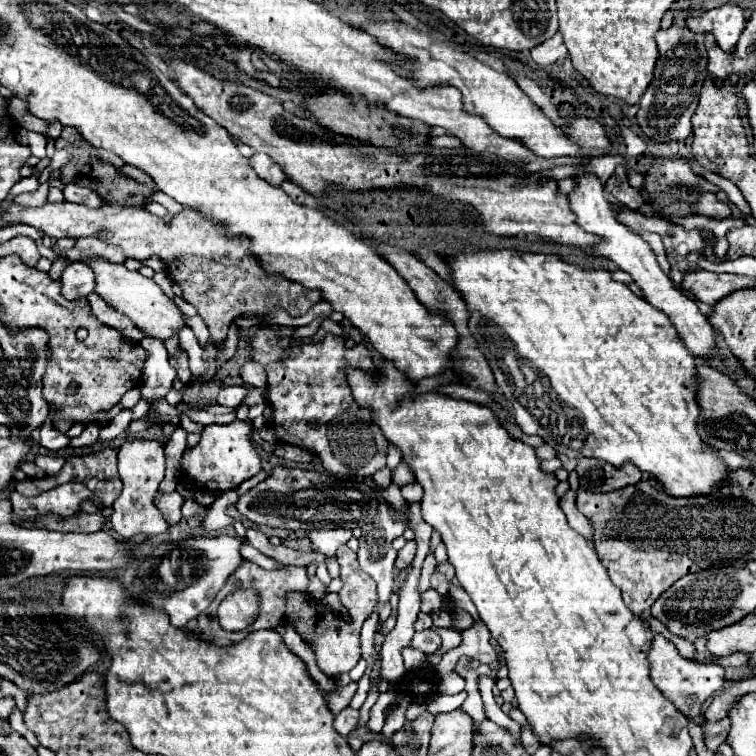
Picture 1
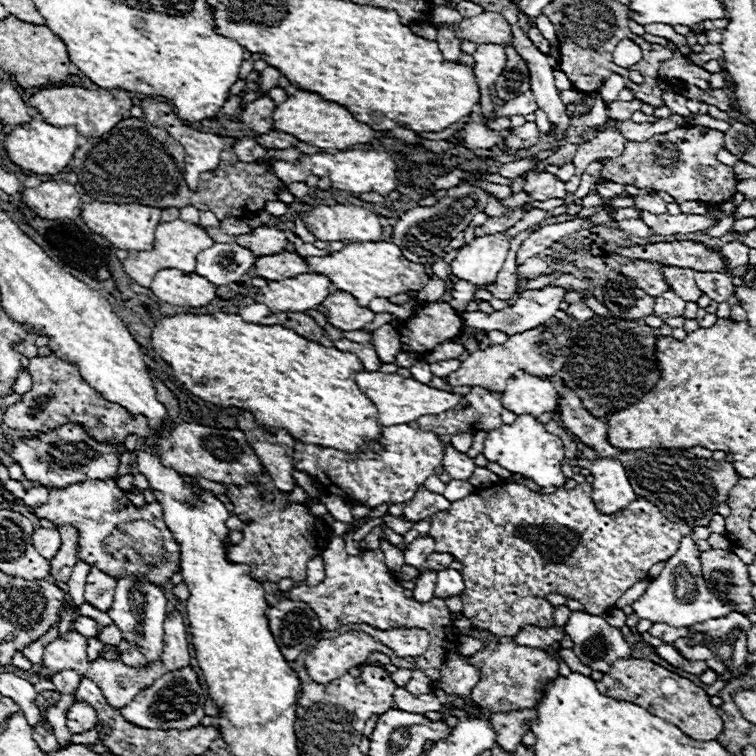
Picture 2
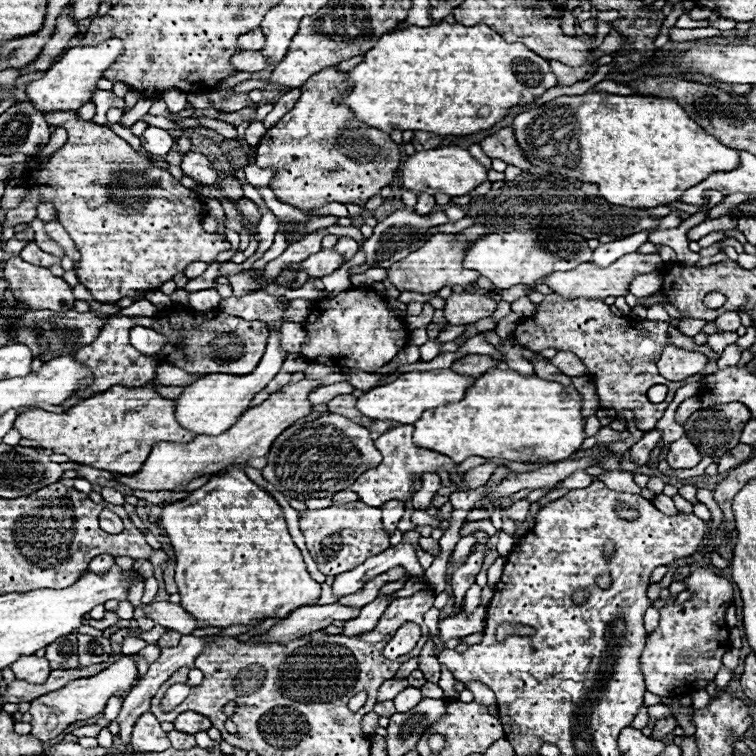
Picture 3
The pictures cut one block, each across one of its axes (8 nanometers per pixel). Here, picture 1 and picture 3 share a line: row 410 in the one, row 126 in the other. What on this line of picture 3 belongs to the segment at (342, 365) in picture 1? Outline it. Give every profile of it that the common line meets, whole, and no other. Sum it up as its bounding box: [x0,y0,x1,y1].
[256,66,400,210]

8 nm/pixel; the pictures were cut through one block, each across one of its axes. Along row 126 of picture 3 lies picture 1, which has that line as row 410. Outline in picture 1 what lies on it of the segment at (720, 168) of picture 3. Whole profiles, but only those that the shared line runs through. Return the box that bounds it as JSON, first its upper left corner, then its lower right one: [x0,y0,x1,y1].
[448,248,728,498]

